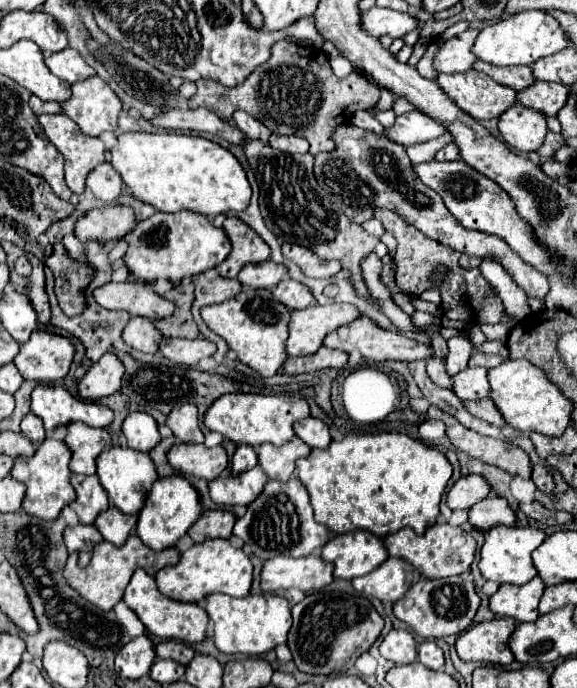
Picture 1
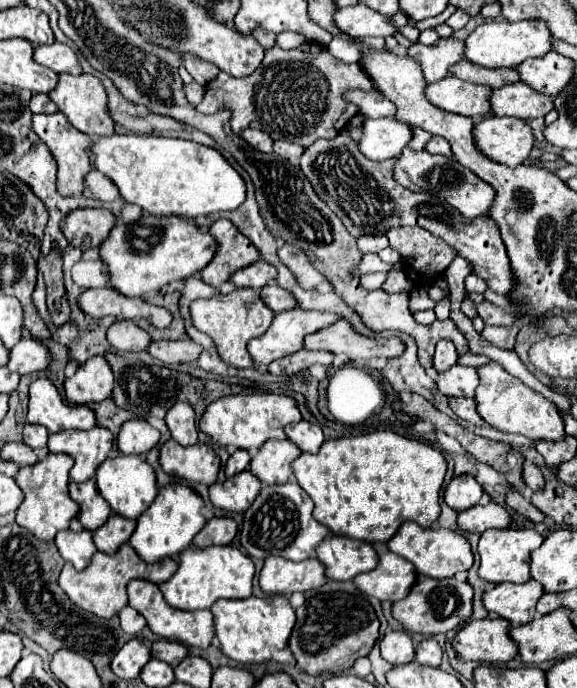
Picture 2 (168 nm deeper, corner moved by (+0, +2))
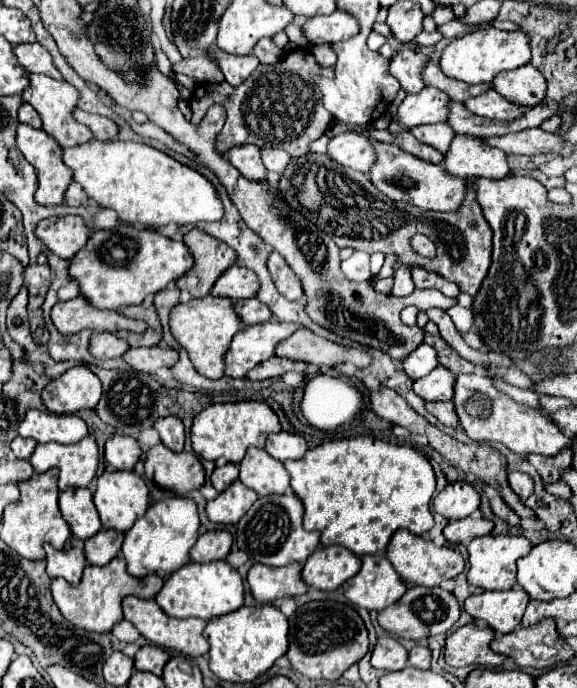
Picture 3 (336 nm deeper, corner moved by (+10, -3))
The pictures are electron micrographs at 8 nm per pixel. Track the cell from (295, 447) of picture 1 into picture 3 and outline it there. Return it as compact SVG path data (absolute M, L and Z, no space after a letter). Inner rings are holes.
M247 448L239 464L239 480L257 492L257 496L289 492L289 472L279 460L273 460L265 450Z

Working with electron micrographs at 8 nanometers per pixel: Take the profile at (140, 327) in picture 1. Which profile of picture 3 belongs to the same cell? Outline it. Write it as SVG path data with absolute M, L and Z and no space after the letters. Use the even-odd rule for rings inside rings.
M99 332L99 334L91 336L91 340L89 340L89 352L101 360L121 358L127 350L129 350L129 346L125 344L125 340L117 338L111 332Z

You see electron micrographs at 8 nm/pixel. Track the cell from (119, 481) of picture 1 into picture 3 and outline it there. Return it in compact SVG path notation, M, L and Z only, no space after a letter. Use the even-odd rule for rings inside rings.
M103 472L97 478L97 488L93 496L95 508L99 512L103 528L117 532L127 532L137 518L141 518L149 508L149 488L135 472Z

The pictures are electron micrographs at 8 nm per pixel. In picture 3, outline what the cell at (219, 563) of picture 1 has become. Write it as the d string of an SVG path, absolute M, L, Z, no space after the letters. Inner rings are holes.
M215 560L209 564L197 564L189 562L179 572L169 576L157 594L155 602L163 608L167 616L173 618L201 618L201 620L211 620L215 616L229 614L237 608L243 606L243 580L235 568L227 560Z

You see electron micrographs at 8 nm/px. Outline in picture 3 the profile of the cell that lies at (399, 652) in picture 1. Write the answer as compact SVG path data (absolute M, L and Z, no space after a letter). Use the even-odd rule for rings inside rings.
M391 636L379 638L371 654L371 666L385 672L403 670L407 666L407 650Z

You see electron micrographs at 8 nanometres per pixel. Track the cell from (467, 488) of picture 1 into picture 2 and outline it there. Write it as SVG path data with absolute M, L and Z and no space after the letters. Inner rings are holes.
M459 475L451 479L451 483L445 489L443 499L451 509L459 513L463 509L477 505L481 495L483 495L483 487L475 481L473 475Z

